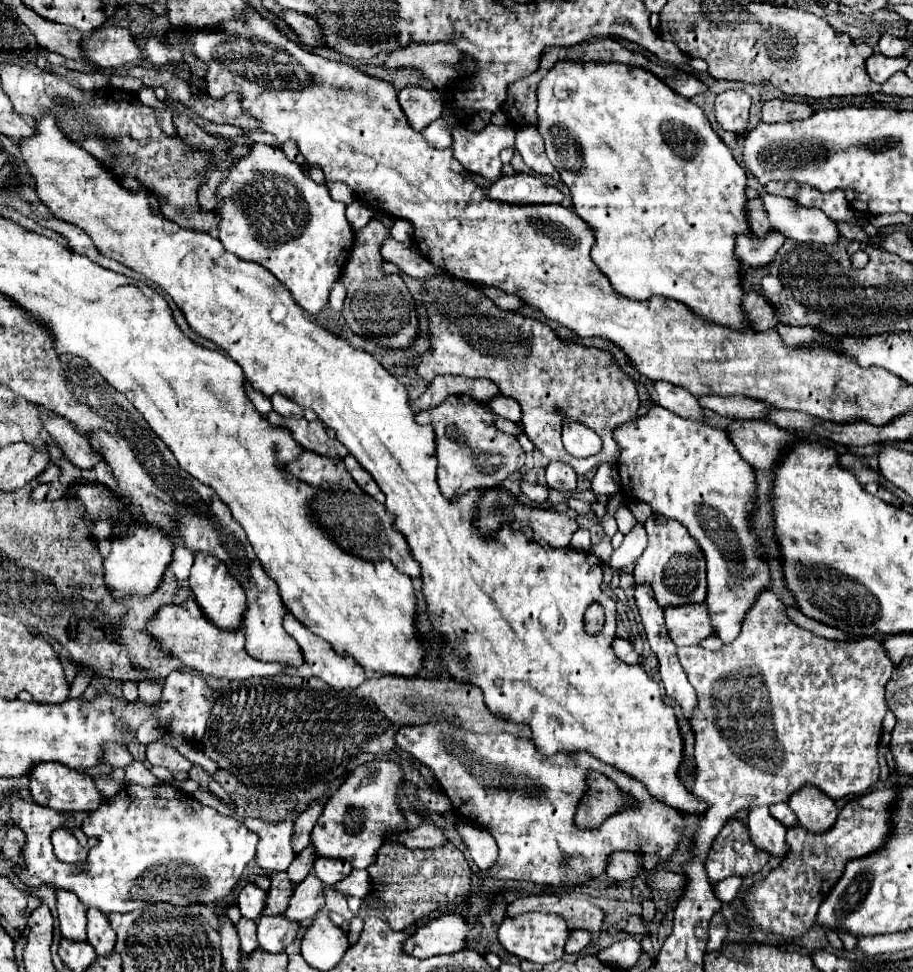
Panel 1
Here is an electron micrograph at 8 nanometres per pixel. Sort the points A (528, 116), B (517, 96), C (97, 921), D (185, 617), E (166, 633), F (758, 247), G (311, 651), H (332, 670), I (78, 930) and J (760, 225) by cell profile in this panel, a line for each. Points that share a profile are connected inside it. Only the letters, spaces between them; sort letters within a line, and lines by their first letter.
A B
C
D E
F
G H
I
J

